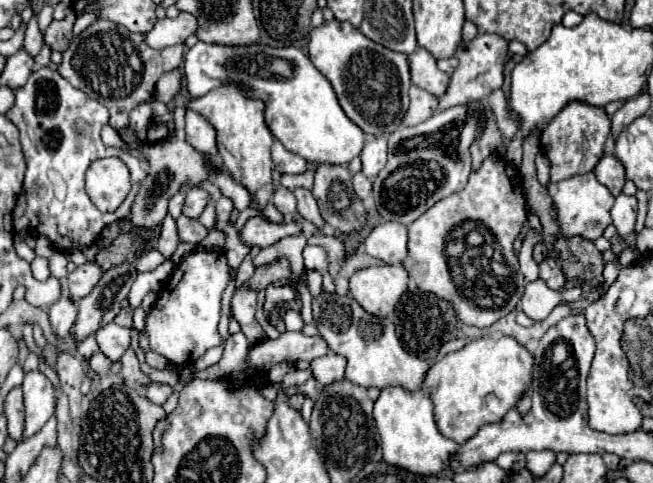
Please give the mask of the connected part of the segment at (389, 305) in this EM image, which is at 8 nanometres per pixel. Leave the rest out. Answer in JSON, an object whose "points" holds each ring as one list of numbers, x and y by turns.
{"points":[[376,266,358,270,350,278,350,294,368,314,386,318,394,312,408,288,408,272,402,266]]}

